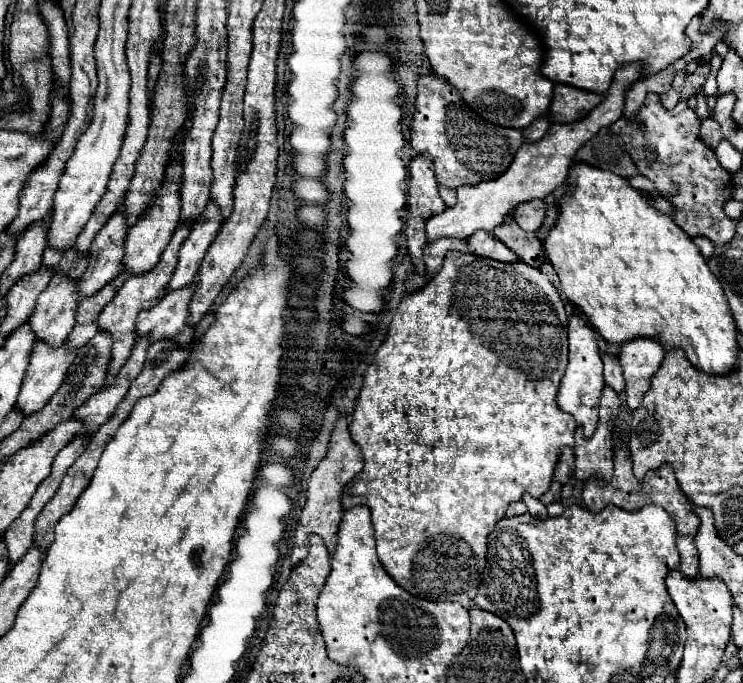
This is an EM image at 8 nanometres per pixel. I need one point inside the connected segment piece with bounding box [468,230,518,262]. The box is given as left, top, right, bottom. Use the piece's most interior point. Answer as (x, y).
(482, 243)

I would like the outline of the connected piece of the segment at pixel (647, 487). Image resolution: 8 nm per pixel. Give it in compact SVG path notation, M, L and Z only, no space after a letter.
M616 450L616 456L614 456L614 476L610 480L610 484L600 484L600 480L590 480L586 482L584 486L584 492L582 492L582 498L584 498L584 504L590 512L600 512L604 510L606 506L618 506L622 510L628 510L628 512L636 512L648 504L656 504L656 506L662 506L670 516L672 520L676 522L676 528L678 528L678 550L680 550L680 574L684 574L686 578L696 578L698 576L698 550L696 550L696 544L694 544L694 536L698 532L698 526L700 526L700 520L698 516L694 514L692 510L692 504L690 500L686 498L686 494L680 490L676 478L674 478L674 470L670 466L662 466L658 470L652 470L646 474L644 482L638 482L632 474L632 460L630 460L630 452L626 450Z

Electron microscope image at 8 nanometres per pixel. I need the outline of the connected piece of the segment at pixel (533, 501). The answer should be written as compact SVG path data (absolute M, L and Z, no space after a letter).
M524 494L524 496L522 496L522 502L526 504L530 516L534 516L534 518L538 518L538 520L546 520L546 518L548 518L546 506L544 506L538 498L534 498L534 496L530 496L530 494Z

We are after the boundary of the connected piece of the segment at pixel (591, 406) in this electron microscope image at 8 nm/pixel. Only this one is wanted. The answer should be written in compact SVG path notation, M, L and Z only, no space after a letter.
M572 316L568 324L568 342L570 342L570 360L568 368L562 376L560 390L558 390L558 406L574 416L576 424L584 430L584 438L590 438L598 424L598 402L604 388L602 378L602 360L598 354L598 344L594 338L594 330L588 326L586 320Z

